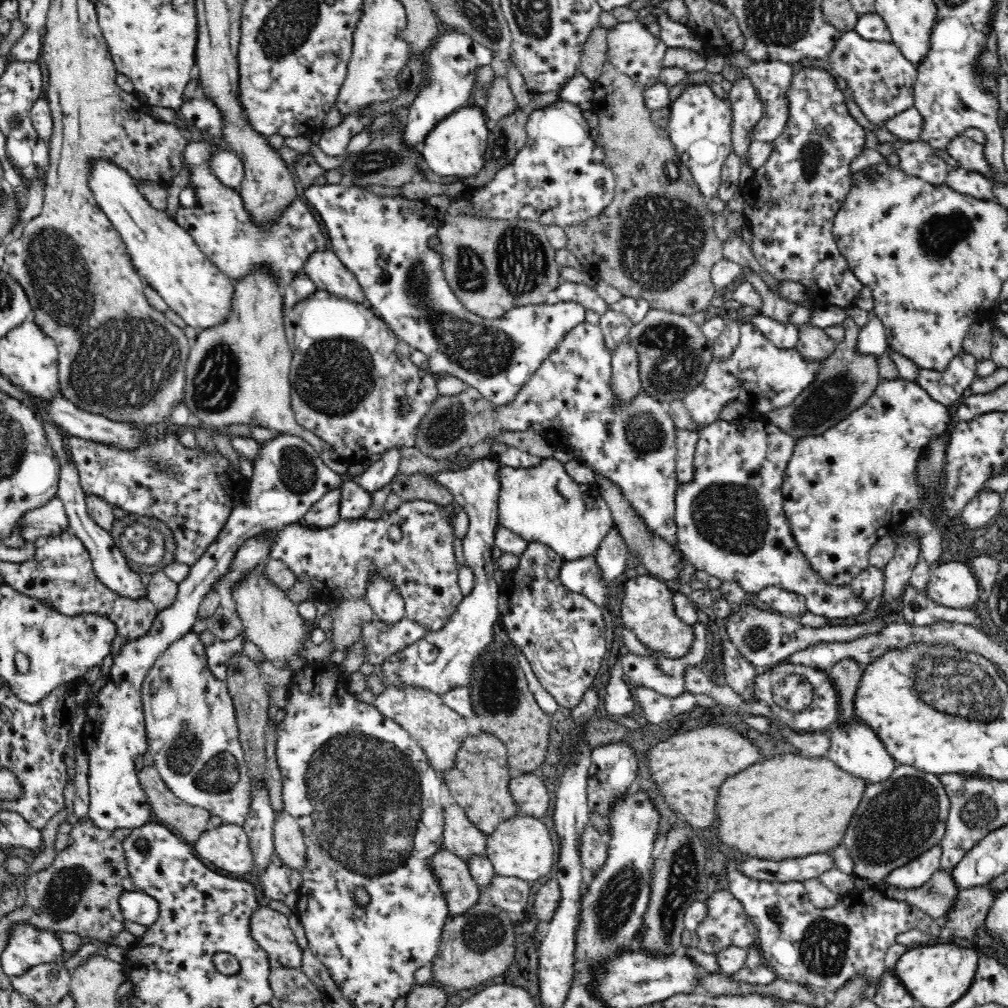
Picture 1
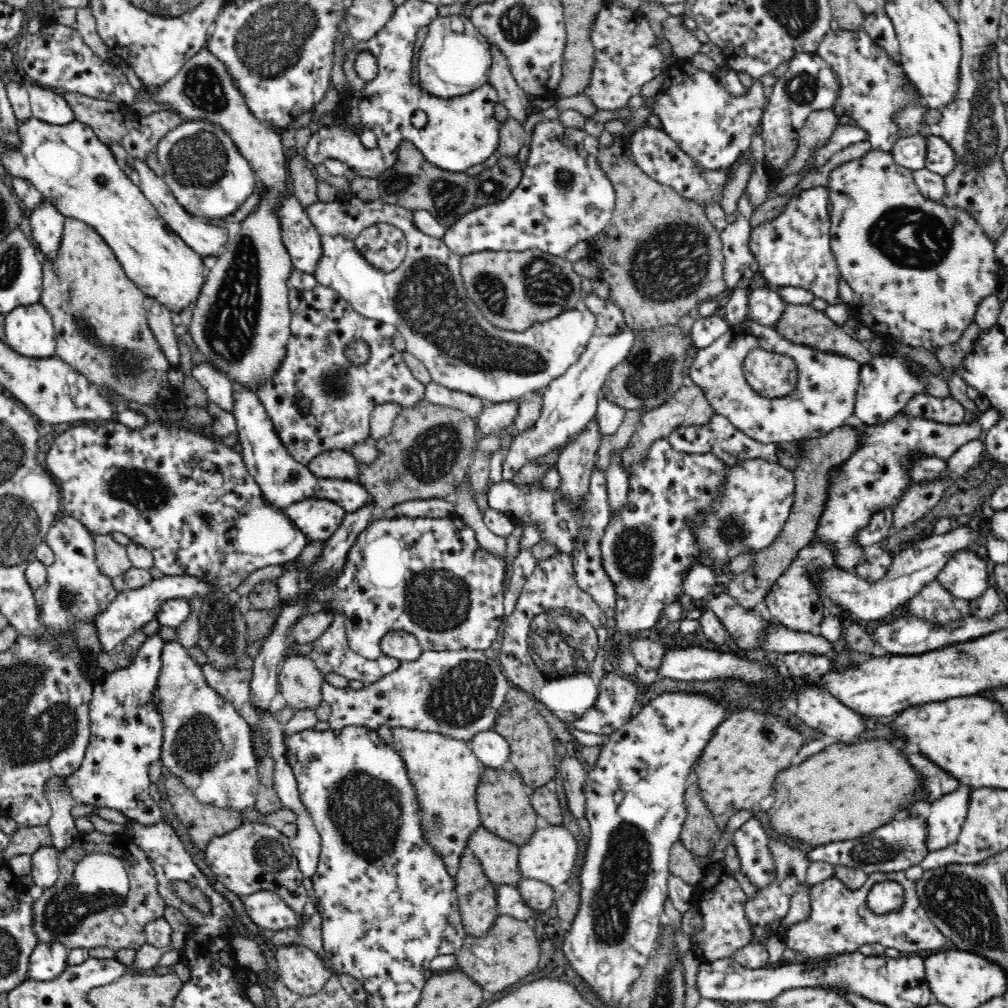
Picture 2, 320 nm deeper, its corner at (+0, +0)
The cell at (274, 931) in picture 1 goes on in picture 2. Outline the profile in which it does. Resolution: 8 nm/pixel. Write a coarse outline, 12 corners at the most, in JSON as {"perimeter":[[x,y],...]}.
{"perimeter":[[302,944],[278,947],[280,979],[298,995],[318,994],[330,976]]}

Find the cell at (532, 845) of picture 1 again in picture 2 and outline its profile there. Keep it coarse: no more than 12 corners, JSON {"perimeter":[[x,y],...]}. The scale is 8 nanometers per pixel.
{"perimeter":[[563,825],[520,847],[526,879],[555,887],[576,868],[578,842]]}

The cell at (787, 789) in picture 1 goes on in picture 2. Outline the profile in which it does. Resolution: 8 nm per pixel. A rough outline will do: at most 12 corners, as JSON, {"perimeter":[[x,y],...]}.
{"perimeter":[[882,738],[838,742],[778,774],[767,817],[814,847],[922,800]]}

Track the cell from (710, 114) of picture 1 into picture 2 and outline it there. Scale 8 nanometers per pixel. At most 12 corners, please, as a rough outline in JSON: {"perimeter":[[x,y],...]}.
{"perimeter":[[676,57],[652,112],[699,166],[729,168],[761,123],[746,97]]}

